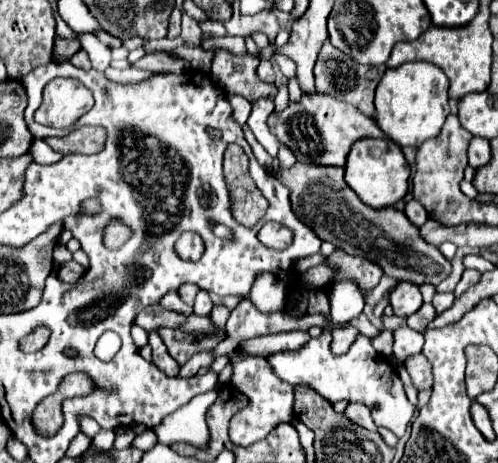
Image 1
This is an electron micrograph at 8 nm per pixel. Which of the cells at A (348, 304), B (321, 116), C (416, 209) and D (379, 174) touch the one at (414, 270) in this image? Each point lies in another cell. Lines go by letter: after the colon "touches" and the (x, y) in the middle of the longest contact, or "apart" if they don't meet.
A: apart
B: touches (320, 164)
C: touches (410, 220)
D: touches (359, 197)

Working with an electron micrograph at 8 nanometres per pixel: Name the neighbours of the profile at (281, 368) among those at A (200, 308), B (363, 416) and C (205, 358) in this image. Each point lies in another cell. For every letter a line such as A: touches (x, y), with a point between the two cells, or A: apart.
A: apart
B: touches (368, 409)
C: apart

